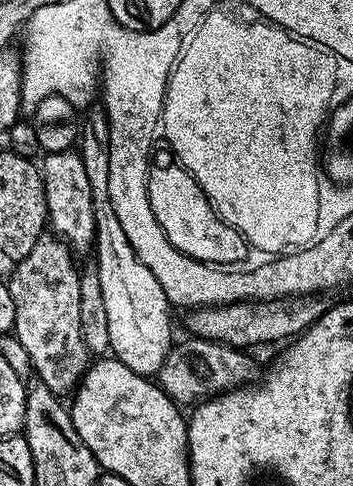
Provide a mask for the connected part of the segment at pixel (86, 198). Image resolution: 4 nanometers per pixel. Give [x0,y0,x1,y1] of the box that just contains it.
[40,151,95,255]

